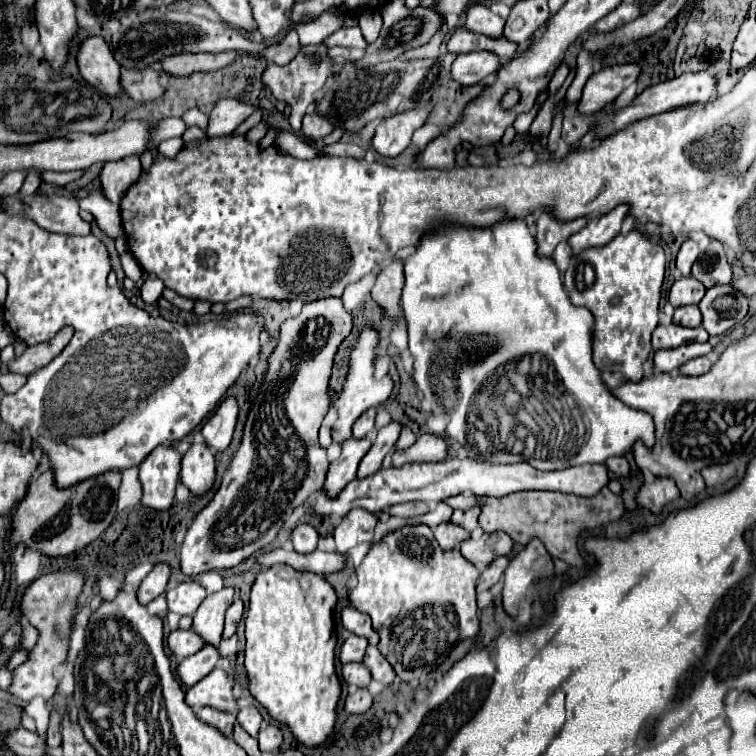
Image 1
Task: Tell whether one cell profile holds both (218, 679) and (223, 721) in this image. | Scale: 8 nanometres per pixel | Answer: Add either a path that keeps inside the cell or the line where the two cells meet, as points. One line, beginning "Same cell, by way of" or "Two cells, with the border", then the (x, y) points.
Two cells, with the border (195, 709), (199, 707), (208, 706), (222, 711), (232, 712), (236, 715)

